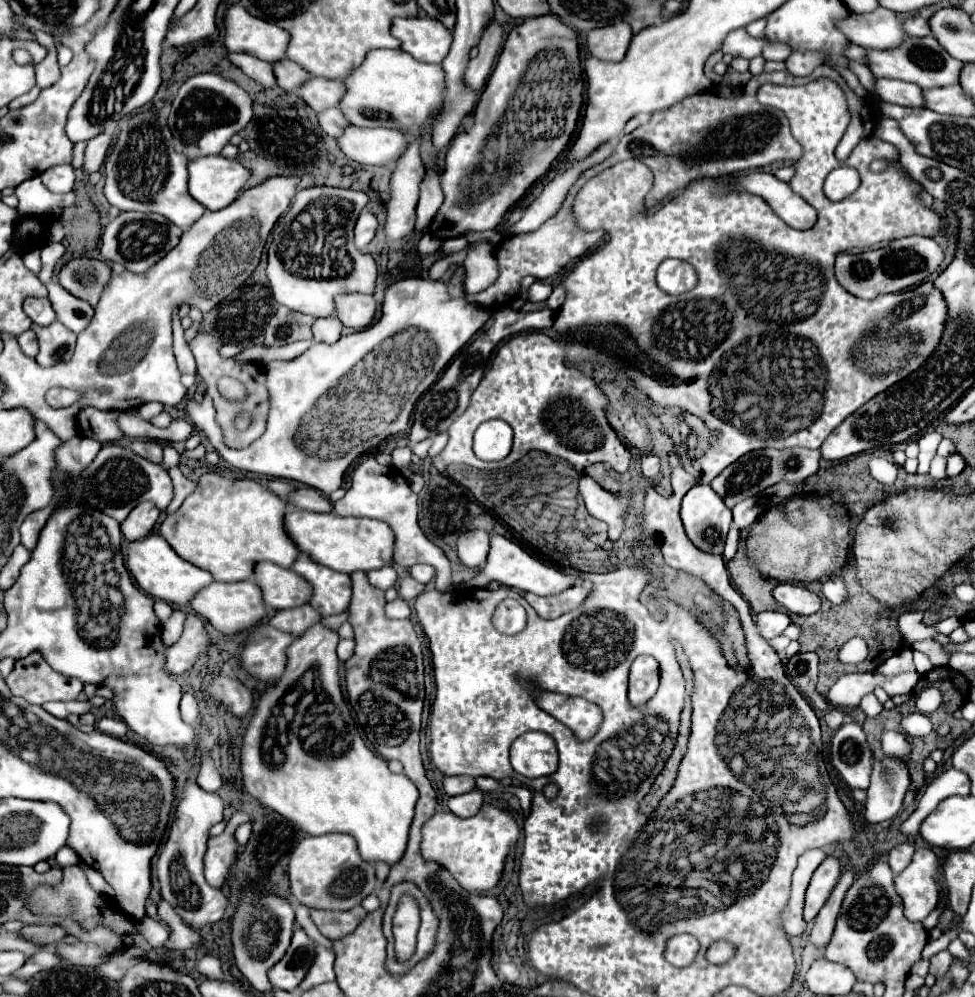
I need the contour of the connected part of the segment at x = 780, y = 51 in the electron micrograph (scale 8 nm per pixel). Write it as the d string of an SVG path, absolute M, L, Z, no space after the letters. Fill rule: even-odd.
M765 43L763 57L771 61L785 61L791 55L791 47L785 43Z

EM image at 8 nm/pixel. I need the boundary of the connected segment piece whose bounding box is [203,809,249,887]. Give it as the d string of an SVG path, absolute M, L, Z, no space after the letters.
M239 809L227 821L227 827L221 835L209 837L203 863L205 863L205 879L213 887L221 887L225 883L225 879L229 877L229 871L237 857L237 841L233 837L233 833L235 833L237 825L241 825L243 821L249 821L249 815Z

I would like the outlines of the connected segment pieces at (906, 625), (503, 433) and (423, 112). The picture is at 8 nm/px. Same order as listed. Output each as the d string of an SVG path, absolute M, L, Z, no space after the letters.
M909 611L909 613L911 615L903 613L899 617L899 631L909 645L915 641L931 639L937 633L934 626L923 625L923 621L921 621L923 613L919 613L919 611Z
M490 421L481 424L473 437L473 451L483 461L501 461L511 451L513 429L501 421L495 425Z
M371 49L363 63L355 67L343 83L347 91L341 97L339 109L351 125L389 127L417 137L427 123L427 117L441 105L445 71L441 65L421 63L401 49Z

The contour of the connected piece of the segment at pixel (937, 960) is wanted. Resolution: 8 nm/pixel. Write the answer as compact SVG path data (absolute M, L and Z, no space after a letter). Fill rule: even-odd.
M939 951L939 953L935 953L929 961L931 961L929 973L935 975L935 977L943 977L943 975L947 973L951 961L953 961L953 955L951 955L949 951Z

